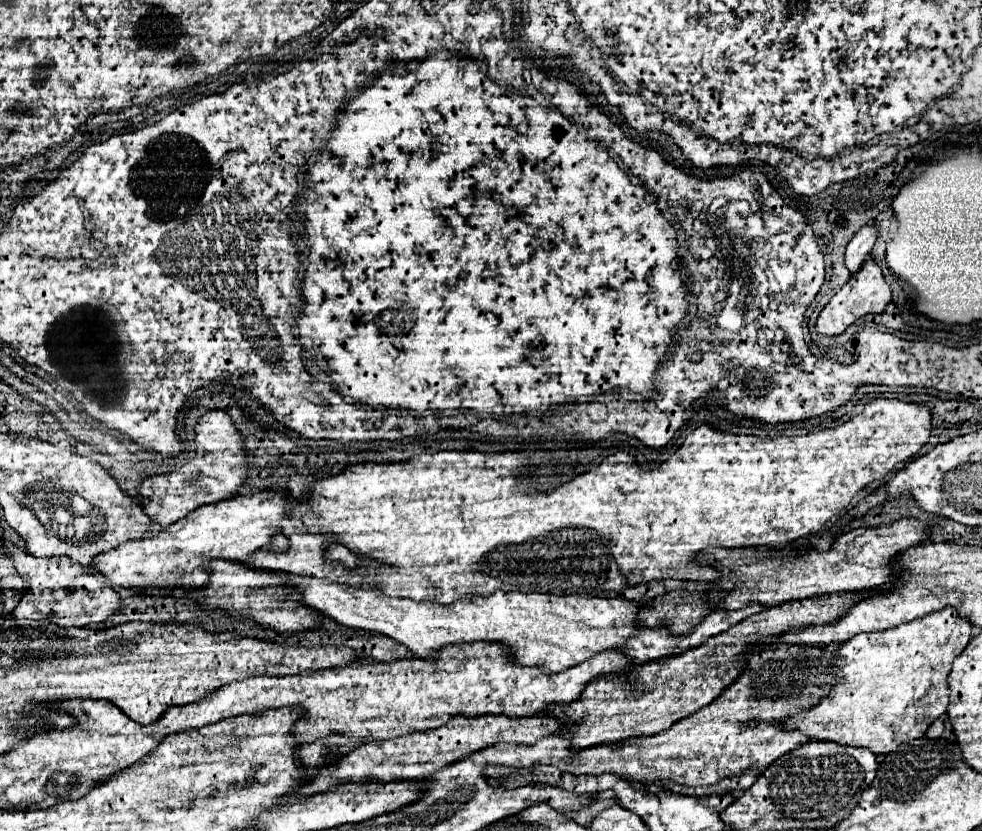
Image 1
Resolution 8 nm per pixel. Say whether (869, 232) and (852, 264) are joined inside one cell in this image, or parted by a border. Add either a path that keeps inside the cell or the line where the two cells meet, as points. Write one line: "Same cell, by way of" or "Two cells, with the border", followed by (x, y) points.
Same cell, by way of (855, 245)

